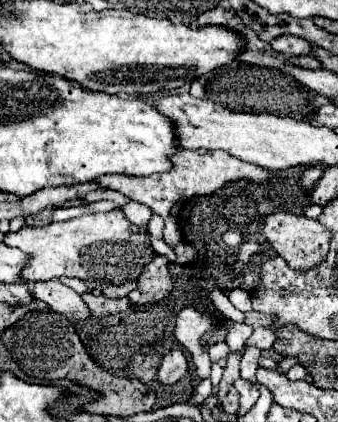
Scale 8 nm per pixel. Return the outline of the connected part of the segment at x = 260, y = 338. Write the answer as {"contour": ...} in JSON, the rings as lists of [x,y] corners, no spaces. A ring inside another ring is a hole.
{"contour":[[[258,327],[252,331],[250,339],[246,341],[246,347],[254,345],[258,349],[270,349],[272,347],[272,341],[274,341],[274,335],[272,335],[272,329],[268,327]]]}

